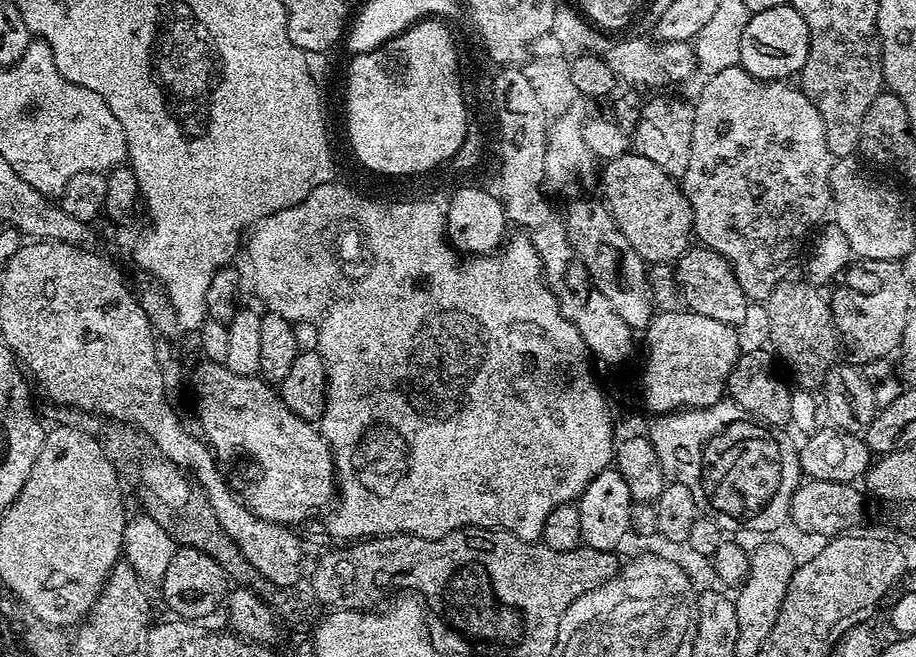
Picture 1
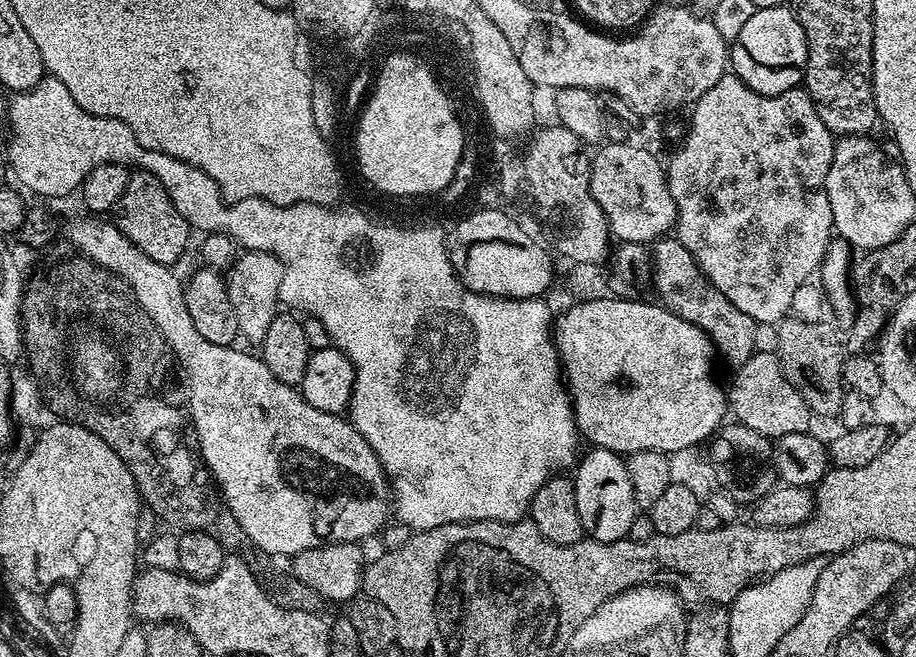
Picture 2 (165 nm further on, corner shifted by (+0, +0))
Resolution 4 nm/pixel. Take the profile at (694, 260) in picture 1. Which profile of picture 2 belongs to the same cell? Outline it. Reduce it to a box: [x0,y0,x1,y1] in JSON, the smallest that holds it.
[650,235,758,366]

